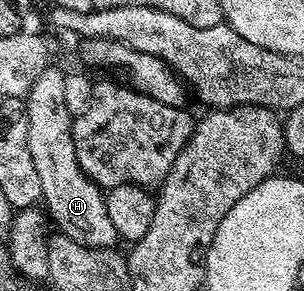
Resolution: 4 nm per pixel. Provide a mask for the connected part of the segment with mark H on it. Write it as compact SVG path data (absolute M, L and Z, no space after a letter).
M49 69L41 73L38 81L30 88L26 96L28 109L28 144L30 145L30 157L34 157L34 169L38 169L38 181L42 181L42 203L50 214L53 224L58 226L59 234L68 235L74 241L78 241L87 247L115 248L118 236L110 221L110 213L106 213L104 204L105 192L93 183L89 175L78 165L78 157L74 153L74 141L72 140L72 110L66 101L66 85L68 79L60 71Z

